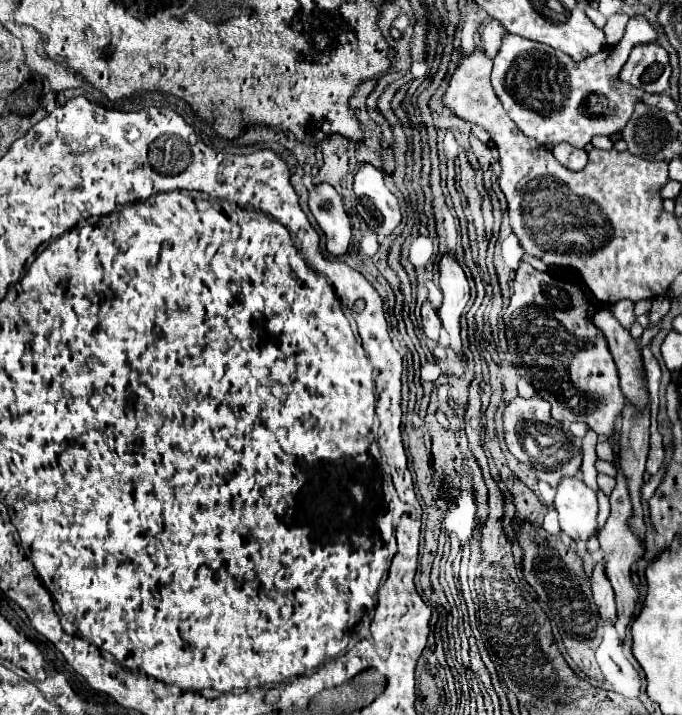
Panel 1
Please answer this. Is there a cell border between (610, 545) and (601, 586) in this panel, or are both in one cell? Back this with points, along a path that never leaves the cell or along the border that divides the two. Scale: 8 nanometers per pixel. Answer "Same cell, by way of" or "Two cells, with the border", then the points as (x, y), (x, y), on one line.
Two cells, with the border (603, 560), (605, 561), (606, 575), (608, 576), (610, 583), (612, 584), (613, 594), (615, 594), (617, 618), (615, 618), (614, 622)

